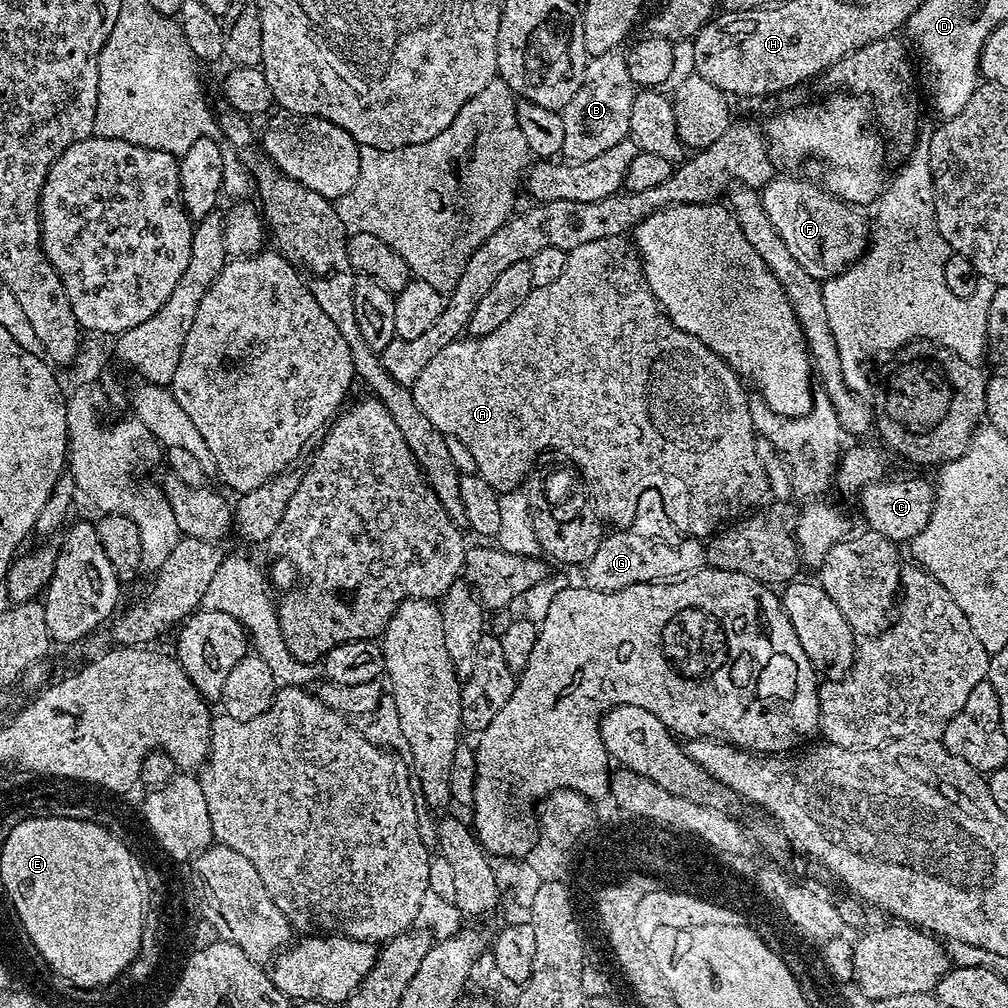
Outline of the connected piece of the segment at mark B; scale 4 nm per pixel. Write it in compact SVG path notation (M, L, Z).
M615 48L606 54L591 57L582 86L578 86L578 94L574 94L574 98L570 98L568 105L562 109L564 138L560 156L567 163L590 162L590 158L606 154L610 146L618 146L618 142L629 139L638 85L630 78L628 56L622 53L620 48Z

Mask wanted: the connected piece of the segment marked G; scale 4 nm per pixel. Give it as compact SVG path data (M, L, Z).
M621 528L605 535L598 546L594 558L583 569L583 583L595 592L624 592L639 584L677 584L680 580L698 574L706 567L706 548L695 536L678 534L678 544L674 550L666 548L636 548L630 540L630 530Z

